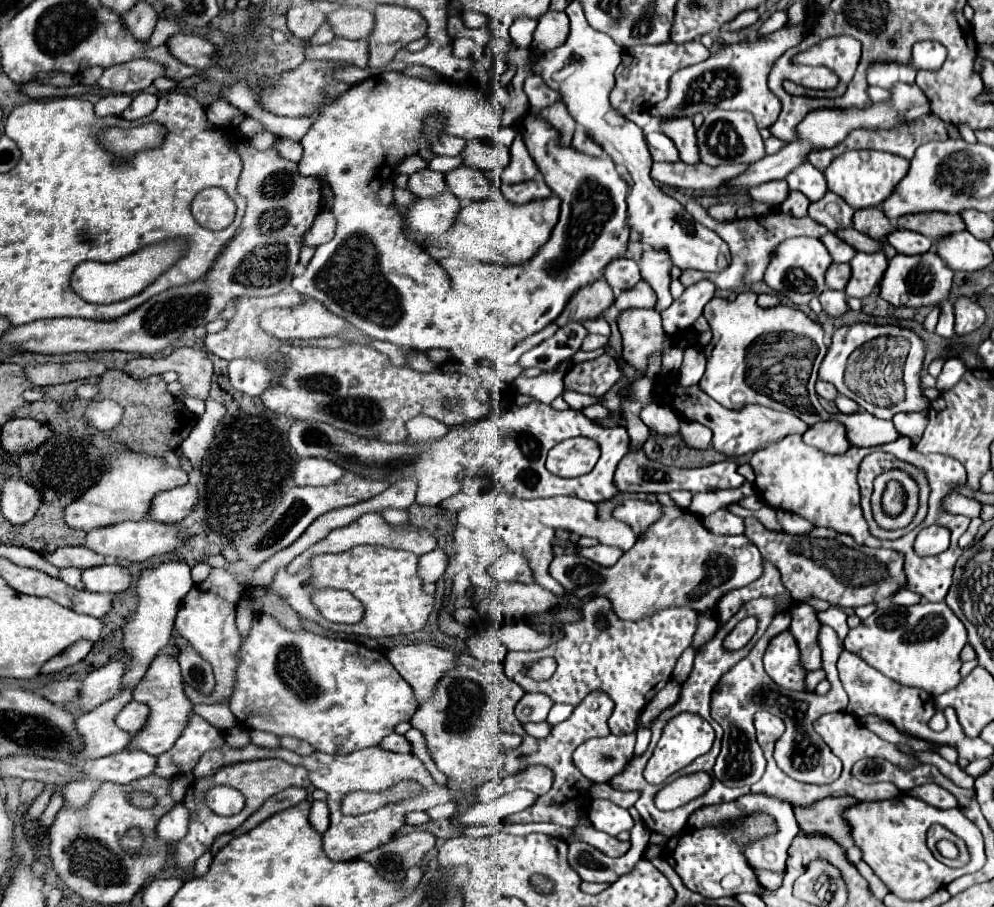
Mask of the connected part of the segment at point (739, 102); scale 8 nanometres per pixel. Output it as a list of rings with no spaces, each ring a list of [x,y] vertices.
[[[795,24],[795,26],[785,26],[769,36],[757,36],[753,40],[741,40],[737,44],[729,44],[729,46],[721,46],[719,52],[711,54],[705,62],[695,64],[691,68],[683,68],[683,72],[677,72],[671,78],[671,92],[667,96],[667,100],[663,100],[663,104],[655,104],[655,108],[651,108],[651,116],[657,120],[663,118],[671,118],[671,116],[693,116],[695,112],[703,112],[707,114],[713,108],[723,108],[723,110],[745,110],[751,112],[757,128],[769,128],[775,124],[775,120],[781,114],[781,100],[767,88],[767,74],[771,70],[771,64],[791,46],[797,46],[805,36],[805,24]]]

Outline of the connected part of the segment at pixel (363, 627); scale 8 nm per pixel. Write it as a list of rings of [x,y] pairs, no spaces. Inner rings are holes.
[[[355,546],[347,552],[339,554],[319,554],[311,558],[307,568],[297,572],[295,576],[285,574],[281,570],[271,588],[283,596],[283,600],[303,618],[319,622],[323,628],[345,632],[345,634],[357,634],[357,636],[369,636],[369,638],[381,638],[381,636],[397,636],[397,634],[409,634],[427,622],[427,616],[433,608],[433,596],[423,592],[423,582],[417,576],[417,556],[405,554],[405,550],[391,550],[381,546]],[[323,588],[335,588],[335,590],[347,590],[365,606],[365,616],[359,624],[333,624],[321,616],[321,612],[311,602],[311,594]]]

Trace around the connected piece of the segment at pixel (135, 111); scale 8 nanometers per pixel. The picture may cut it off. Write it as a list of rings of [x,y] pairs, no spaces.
[[[139,92],[135,98],[133,98],[133,102],[131,102],[131,106],[121,114],[125,120],[139,120],[139,118],[143,118],[143,116],[147,116],[147,114],[151,114],[153,110],[155,110],[155,106],[157,106],[157,96],[155,94],[147,94],[147,92]]]

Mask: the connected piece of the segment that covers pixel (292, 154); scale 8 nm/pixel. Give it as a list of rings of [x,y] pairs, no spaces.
[[[277,140],[273,144],[273,148],[279,152],[281,158],[299,164],[299,160],[301,160],[301,144],[299,142],[293,142],[293,140]]]

